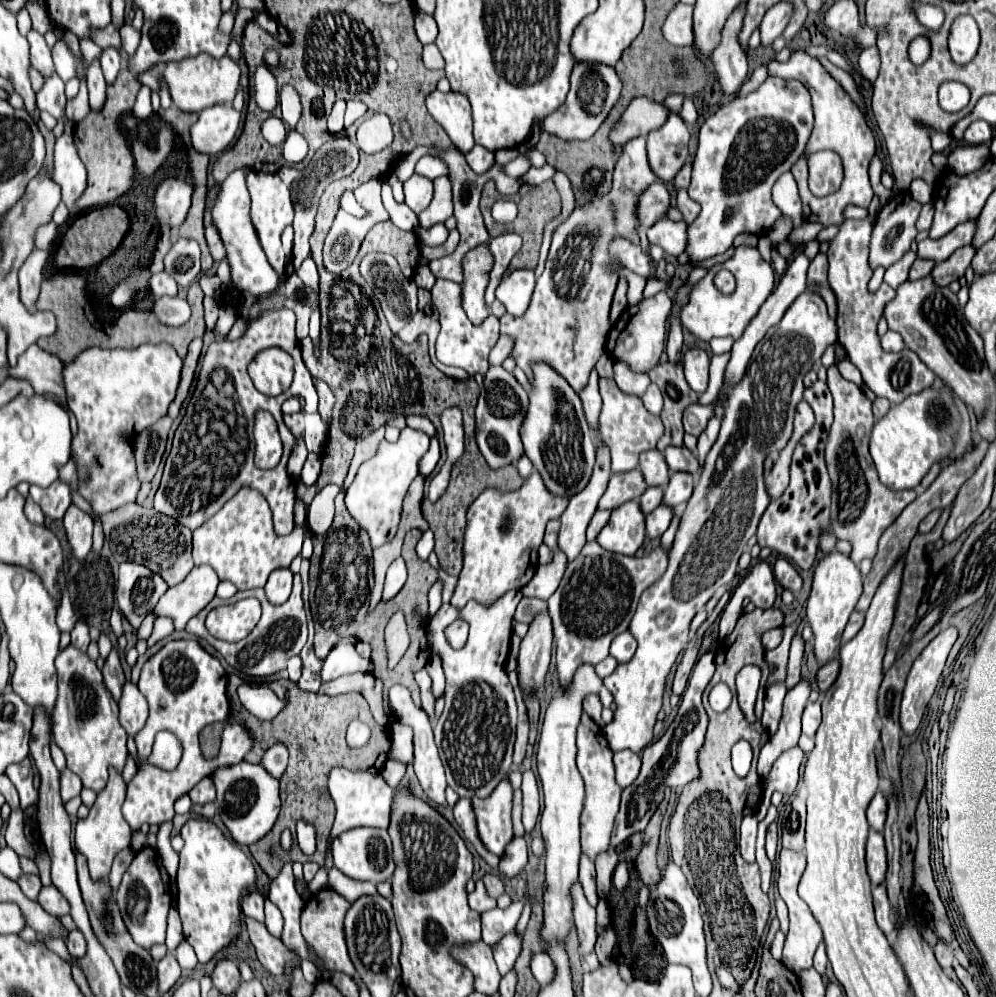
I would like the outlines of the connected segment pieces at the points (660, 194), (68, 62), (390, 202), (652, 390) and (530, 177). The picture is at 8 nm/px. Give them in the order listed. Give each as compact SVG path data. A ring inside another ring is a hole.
M656 181L656 183L648 185L638 197L638 207L636 207L638 223L644 229L648 229L650 225L654 225L654 221L658 221L660 217L666 215L668 205L670 205L670 195L668 195L664 183Z
M54 27L54 33L58 37L58 43L52 47L52 59L56 65L56 73L62 77L62 81L68 81L74 77L78 61L76 61L76 55L68 49L68 45L64 41L64 29Z
M386 183L382 185L382 203L384 203L384 207L386 207L388 215L390 215L390 221L398 229L406 229L406 231L410 231L410 229L416 231L418 229L418 217L416 217L416 213L408 205L396 203L394 197L392 197L392 189Z
M652 383L648 389L646 389L646 393L640 397L642 399L642 403L644 403L644 407L650 411L650 413L660 413L662 411L662 395L660 395L660 389Z
M544 165L544 167L530 167L528 173L522 177L524 183L530 183L530 185L540 185L544 181L548 181L552 175L554 175L554 167L550 165Z

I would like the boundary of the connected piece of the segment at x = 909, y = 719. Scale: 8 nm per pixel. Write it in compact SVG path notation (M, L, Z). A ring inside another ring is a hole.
M946 627L944 631L940 631L928 645L926 649L920 653L920 657L914 661L910 673L908 673L908 679L906 679L906 687L904 687L904 697L902 697L902 705L900 705L900 725L902 725L902 731L906 735L912 735L920 721L922 721L922 715L924 715L924 709L938 685L938 679L942 675L942 669L944 669L944 663L946 663L946 657L954 645L958 637L958 631L956 627Z

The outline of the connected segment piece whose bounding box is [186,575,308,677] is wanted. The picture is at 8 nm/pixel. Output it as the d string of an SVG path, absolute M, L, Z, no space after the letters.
M294 575L294 589L290 595L290 599L284 603L284 605L270 605L266 601L266 595L262 589L250 589L250 591L240 591L240 595L248 595L248 597L256 597L260 603L262 603L262 617L258 621L258 625L254 627L254 631L242 639L240 643L226 643L226 641L218 641L216 637L212 637L208 633L208 629L204 627L204 619L206 615L210 613L210 607L218 607L218 605L224 605L222 599L212 599L208 607L204 607L198 615L194 615L188 625L186 625L186 631L196 635L196 637L202 637L206 639L218 653L222 653L222 657L234 667L238 669L240 673L246 673L246 675L252 675L252 677L268 677L272 673L278 673L282 669L286 669L286 663L290 657L298 655L306 643L306 637L308 637L308 629L306 629L306 615L304 615L304 607L302 607L302 597L300 597L300 591L302 591L302 583L300 583L300 575Z

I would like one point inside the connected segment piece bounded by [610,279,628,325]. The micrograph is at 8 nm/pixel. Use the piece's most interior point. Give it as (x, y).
(619, 304)

